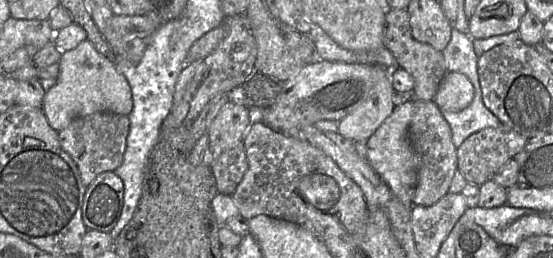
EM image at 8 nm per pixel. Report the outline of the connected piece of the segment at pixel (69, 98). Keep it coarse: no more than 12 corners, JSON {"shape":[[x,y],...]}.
{"shape":[[82,41],[62,53],[42,109],[61,131],[79,116],[128,116],[114,59]]}

